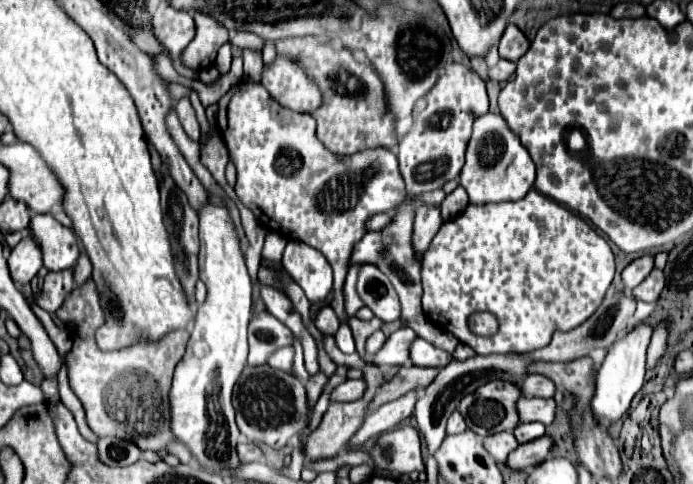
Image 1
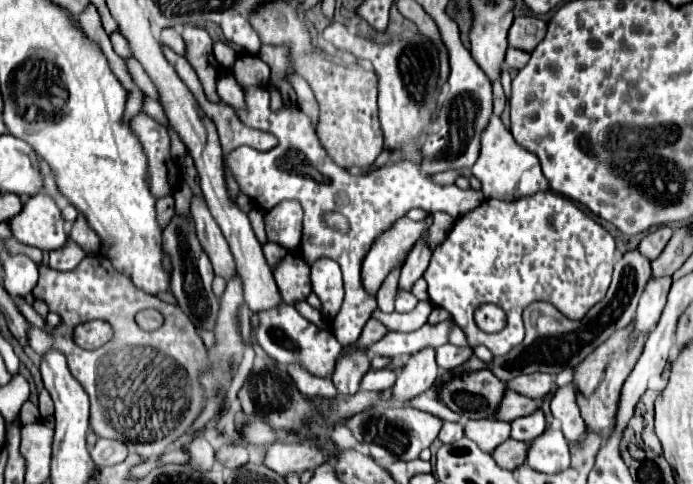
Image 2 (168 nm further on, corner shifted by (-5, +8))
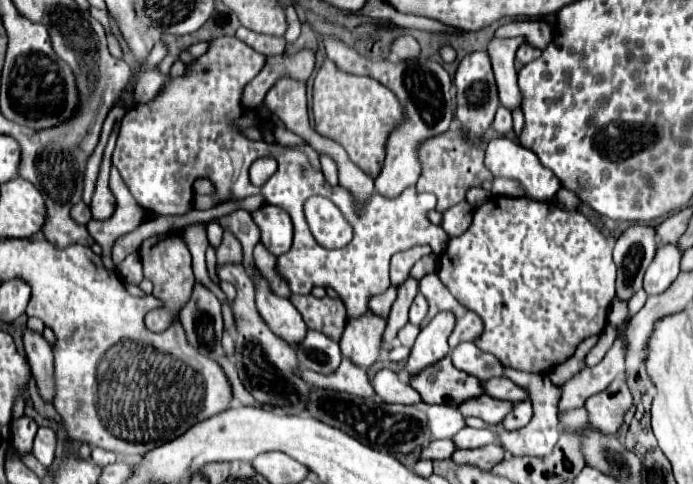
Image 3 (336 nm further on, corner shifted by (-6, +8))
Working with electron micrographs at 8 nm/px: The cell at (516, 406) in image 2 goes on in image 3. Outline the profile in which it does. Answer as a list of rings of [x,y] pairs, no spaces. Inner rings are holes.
[[[487,394],[465,400],[459,406],[463,416],[477,416],[477,418],[485,420],[487,424],[501,424],[505,414],[509,414],[511,408],[513,408],[511,402],[501,402],[501,400],[495,400],[495,398],[487,396]]]

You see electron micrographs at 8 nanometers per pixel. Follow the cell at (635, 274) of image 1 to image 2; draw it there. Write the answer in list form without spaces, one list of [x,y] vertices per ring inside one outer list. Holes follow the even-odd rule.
[[[662,226],[662,228],[646,234],[646,236],[642,238],[640,246],[638,246],[640,254],[642,254],[644,258],[648,258],[650,262],[656,260],[656,258],[660,256],[660,252],[664,250],[664,246],[668,244],[670,236],[672,236],[672,228],[668,228],[668,226]]]

